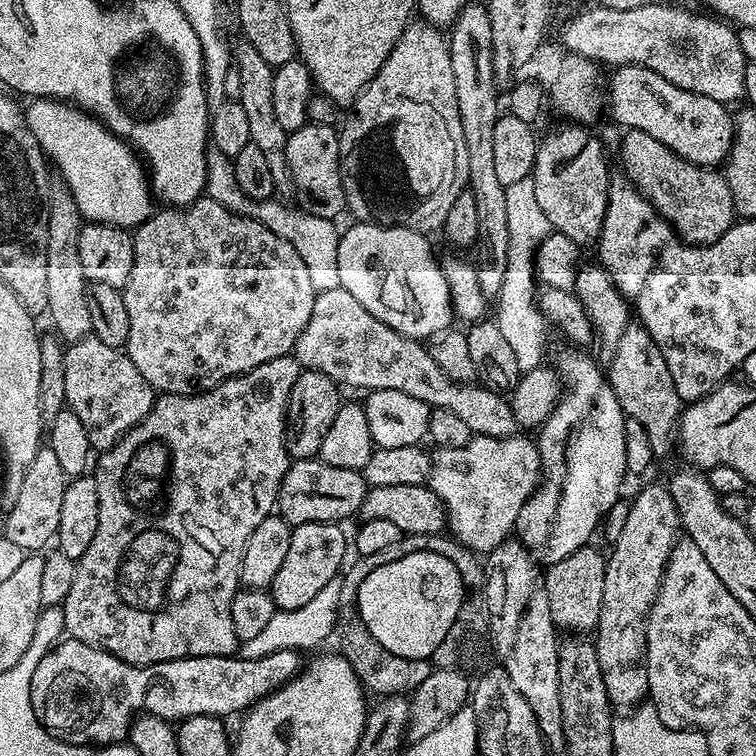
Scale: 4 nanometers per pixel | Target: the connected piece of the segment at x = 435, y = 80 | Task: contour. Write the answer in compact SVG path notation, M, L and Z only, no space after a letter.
M427 22L409 23L404 33L398 38L394 50L382 62L378 74L365 86L351 105L352 117L339 129L340 138L340 173L344 176L344 202L347 211L356 215L360 222L382 224L386 228L409 228L415 232L432 234L432 231L443 229L446 214L450 214L450 206L454 206L454 198L468 188L470 174L470 157L466 154L466 138L462 134L462 118L458 114L458 94L454 94L454 66L450 58L450 50L445 33Z

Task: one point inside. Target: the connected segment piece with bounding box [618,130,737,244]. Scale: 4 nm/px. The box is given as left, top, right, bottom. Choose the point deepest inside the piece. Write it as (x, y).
(696, 201)

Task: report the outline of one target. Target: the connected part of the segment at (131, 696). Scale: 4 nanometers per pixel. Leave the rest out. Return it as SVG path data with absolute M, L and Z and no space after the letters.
M71 638L61 639L55 648L50 649L46 658L38 662L38 670L34 670L34 682L30 682L30 702L34 706L34 714L40 723L52 735L67 744L83 744L85 746L115 746L127 741L128 732L132 729L132 721L148 696L148 687L152 684L151 715L169 722L188 720L192 716L218 716L229 718L235 712L243 713L259 702L273 689L282 687L288 680L294 679L302 668L301 653L290 650L278 650L278 654L270 654L266 658L246 660L239 655L207 656L206 658L182 658L170 662L158 662L147 668L137 668L127 664L101 648L90 646L86 642L78 642Z

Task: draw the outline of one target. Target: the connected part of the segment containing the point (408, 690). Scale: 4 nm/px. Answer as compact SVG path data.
M406 534L398 542L389 545L389 548L361 556L364 564L359 564L357 559L353 559L347 565L346 571L342 576L342 595L338 598L338 618L336 619L334 640L340 643L340 647L338 647L339 654L344 656L345 660L356 671L363 687L369 693L377 692L377 697L380 698L385 696L407 697L415 692L418 686L422 686L422 682L426 682L426 678L430 678L434 668L424 658L402 658L398 654L390 654L390 650L386 650L386 646L382 646L382 642L378 642L378 638L374 638L374 634L370 634L370 630L366 630L366 622L362 622L360 611L356 605L358 590L362 586L362 582L366 582L367 576L374 574L374 570L378 570L378 567L384 566L388 562L396 561L398 556L405 556L410 552L420 551L434 552L442 554L443 557L450 558L458 566L459 576L467 589L472 590L472 588L476 588L478 590L484 584L484 567L479 557L473 550L465 547L458 540L444 534Z

